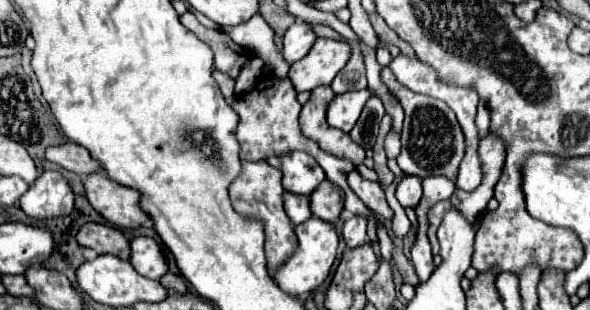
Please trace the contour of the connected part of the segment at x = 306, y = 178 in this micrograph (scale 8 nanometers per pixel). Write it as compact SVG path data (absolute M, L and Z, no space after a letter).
M302 151L282 153L280 171L282 171L282 187L298 195L310 195L326 179L320 165L308 153Z

